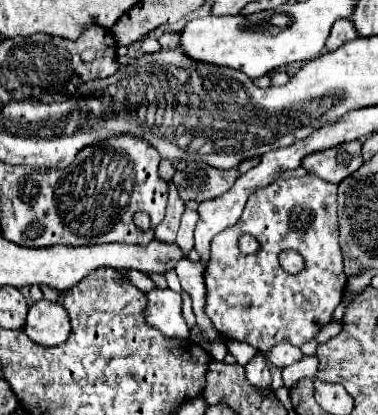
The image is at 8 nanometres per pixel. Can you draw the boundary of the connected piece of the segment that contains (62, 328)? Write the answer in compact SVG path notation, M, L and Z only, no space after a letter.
M40 300L28 310L24 332L42 346L58 346L70 336L70 318L60 302Z

